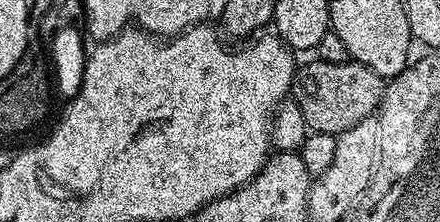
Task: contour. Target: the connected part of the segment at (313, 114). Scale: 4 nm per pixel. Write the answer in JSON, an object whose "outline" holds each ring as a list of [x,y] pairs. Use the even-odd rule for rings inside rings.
{"outline":[[[313,59],[297,69],[293,77],[292,99],[302,110],[309,131],[337,136],[377,113],[384,96],[385,83],[385,79],[376,71],[356,61],[330,63]]]}

